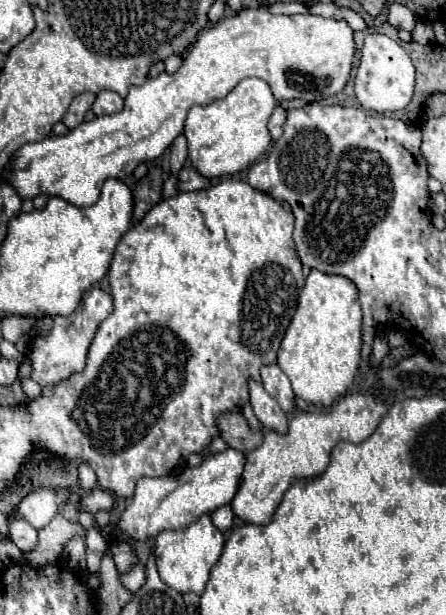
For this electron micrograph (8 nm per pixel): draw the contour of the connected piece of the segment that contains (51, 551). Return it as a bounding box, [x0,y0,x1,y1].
[25,514,85,568]

